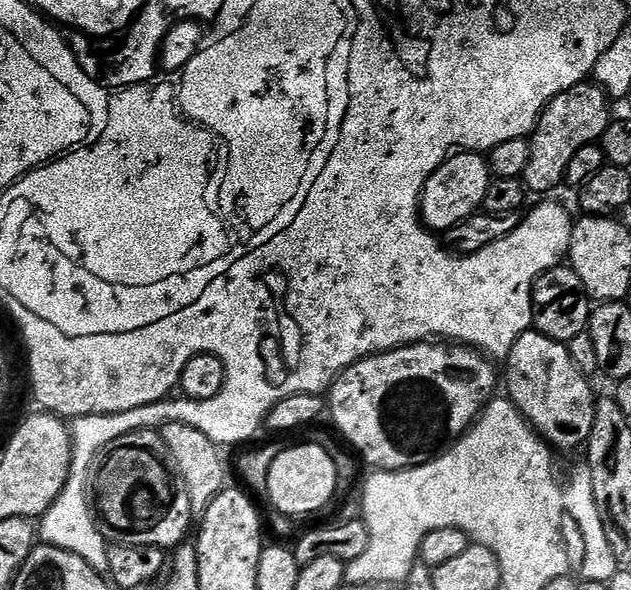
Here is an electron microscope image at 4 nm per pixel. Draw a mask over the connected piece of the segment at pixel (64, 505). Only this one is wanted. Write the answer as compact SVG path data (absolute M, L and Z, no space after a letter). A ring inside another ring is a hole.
M167 399L148 403L144 407L136 407L132 411L119 413L83 413L73 418L70 425L70 436L74 439L74 458L70 464L68 483L64 491L52 503L52 507L40 518L40 537L47 545L55 545L64 551L72 551L72 555L80 555L84 563L99 571L108 570L108 551L110 545L105 535L98 529L91 512L87 497L90 469L94 467L97 458L104 454L107 447L122 436L128 436L138 430L161 430L168 423L188 423L188 427L196 427L196 431L207 431L211 424L209 408L212 399Z

